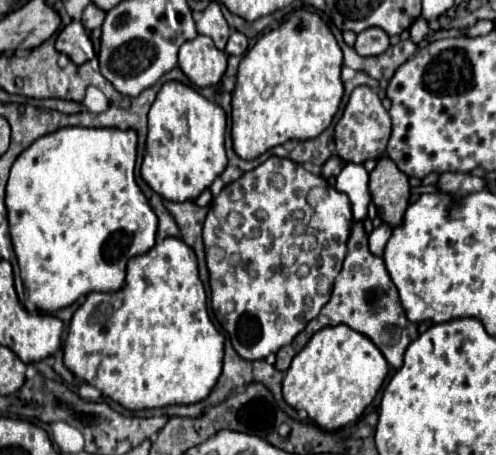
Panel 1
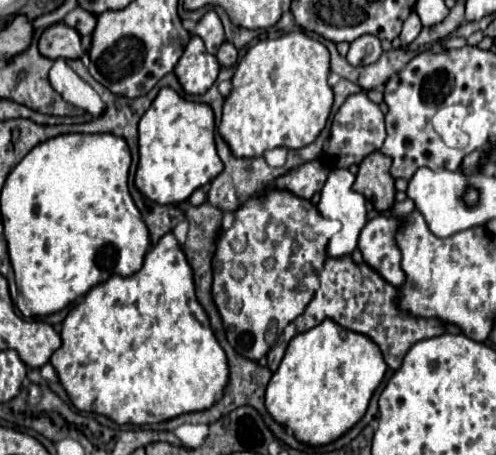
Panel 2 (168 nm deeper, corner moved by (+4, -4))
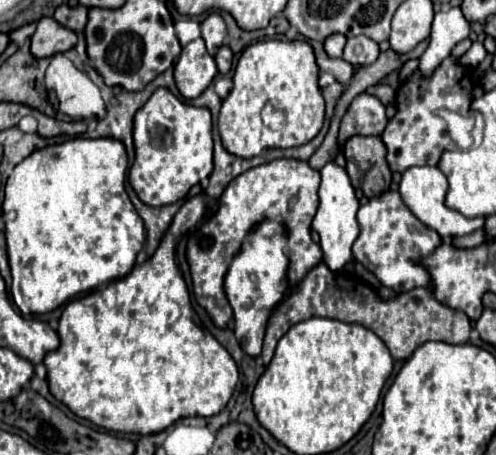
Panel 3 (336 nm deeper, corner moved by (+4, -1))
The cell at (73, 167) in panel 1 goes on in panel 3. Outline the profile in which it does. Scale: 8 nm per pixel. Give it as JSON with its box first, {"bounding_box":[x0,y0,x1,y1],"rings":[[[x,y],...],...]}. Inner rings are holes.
{"bounding_box":[1,138,145,316],"rings":[[[69,138],[61,144],[45,146],[41,150],[35,150],[29,158],[19,162],[15,170],[9,176],[9,182],[5,184],[5,198],[1,204],[3,220],[5,220],[5,238],[7,238],[7,254],[9,254],[9,266],[12,277],[10,294],[13,297],[14,305],[24,316],[45,314],[61,304],[67,302],[67,298],[77,296],[79,292],[89,292],[105,282],[111,282],[113,278],[127,276],[137,260],[137,252],[145,244],[145,226],[143,220],[137,216],[137,210],[133,208],[127,192],[125,192],[125,174],[127,174],[127,152],[125,146],[115,138]]]}

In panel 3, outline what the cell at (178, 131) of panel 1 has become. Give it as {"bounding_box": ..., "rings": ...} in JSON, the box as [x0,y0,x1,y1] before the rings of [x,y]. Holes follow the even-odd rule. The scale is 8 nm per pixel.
{"bounding_box":[129,88,213,206],"rings":[[[157,88],[147,104],[135,114],[133,126],[135,162],[129,170],[129,184],[149,206],[173,204],[187,196],[191,186],[213,172],[211,112],[179,100],[167,88]]]}

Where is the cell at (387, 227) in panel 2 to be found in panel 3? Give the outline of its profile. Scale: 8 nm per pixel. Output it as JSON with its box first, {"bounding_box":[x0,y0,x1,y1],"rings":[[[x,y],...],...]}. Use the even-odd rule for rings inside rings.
{"bounding_box":[353,190,441,292],"rings":[[[387,190],[379,198],[371,198],[369,204],[359,208],[357,220],[361,232],[353,242],[353,258],[361,262],[369,272],[373,272],[383,286],[401,292],[429,284],[429,274],[425,272],[425,268],[417,266],[415,260],[429,256],[439,246],[441,236],[421,220],[417,220],[399,192]]]}

